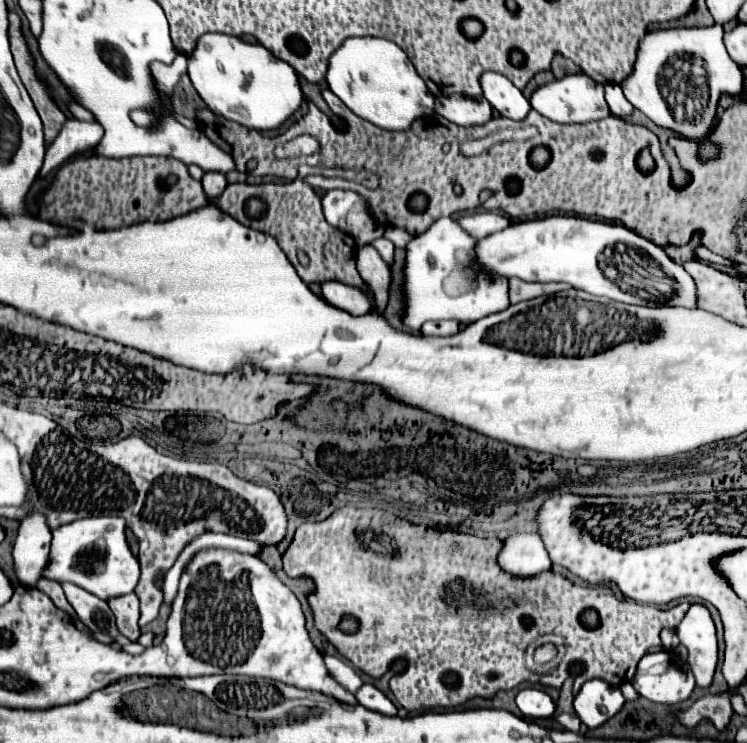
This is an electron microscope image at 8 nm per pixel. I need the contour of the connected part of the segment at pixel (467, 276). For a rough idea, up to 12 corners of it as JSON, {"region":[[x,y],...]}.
{"region":[[452,217],[406,245],[402,317],[462,325],[510,305]]}

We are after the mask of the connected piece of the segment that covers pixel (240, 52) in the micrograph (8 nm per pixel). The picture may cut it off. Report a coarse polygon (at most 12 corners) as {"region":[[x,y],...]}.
{"region":[[204,33],[188,57],[214,113],[258,131],[304,101],[262,45]]}

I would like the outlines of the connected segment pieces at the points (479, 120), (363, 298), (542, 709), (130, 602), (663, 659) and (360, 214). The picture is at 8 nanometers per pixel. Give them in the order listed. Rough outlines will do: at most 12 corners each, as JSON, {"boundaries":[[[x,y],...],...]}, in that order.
{"boundaries":[[[440,95],[436,113],[462,127],[492,119],[482,97]],[[340,281],[320,285],[328,303],[350,315],[364,315],[372,289],[360,291]],[[534,687],[516,695],[522,715],[546,719],[554,715],[554,701]],[[134,592],[108,601],[120,633],[140,637],[138,597]],[[668,651],[646,653],[634,689],[656,703],[690,697],[690,665]],[[326,191],[332,227],[366,245],[384,233],[354,191]]]}

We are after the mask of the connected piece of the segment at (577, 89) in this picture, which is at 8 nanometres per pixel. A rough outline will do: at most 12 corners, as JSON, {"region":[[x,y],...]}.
{"region":[[564,75],[530,95],[540,115],[588,123],[610,115],[604,87]]}

